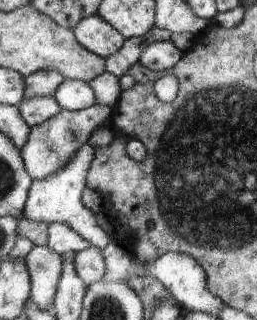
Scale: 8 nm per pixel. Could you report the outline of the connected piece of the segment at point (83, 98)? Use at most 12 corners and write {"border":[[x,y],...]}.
{"border":[[65,80],[53,97],[64,110],[97,104],[87,81]]}

